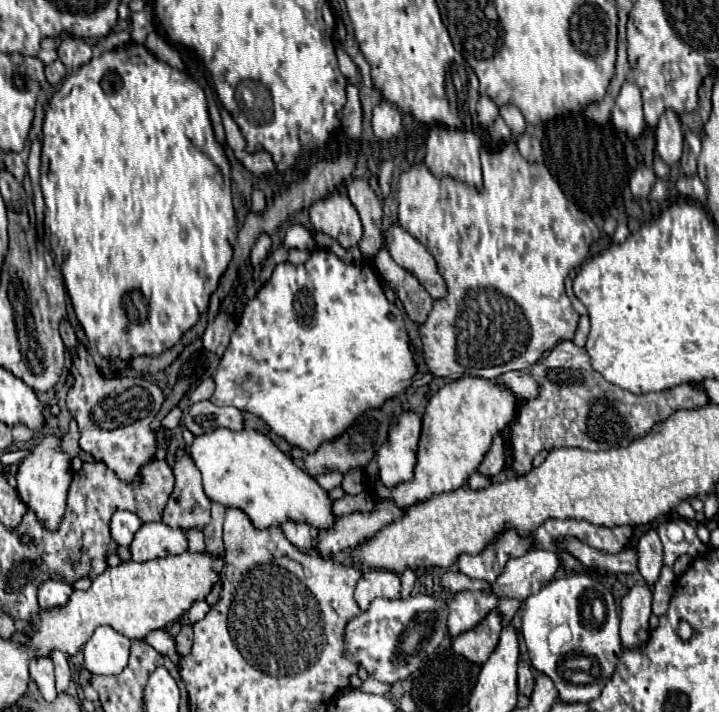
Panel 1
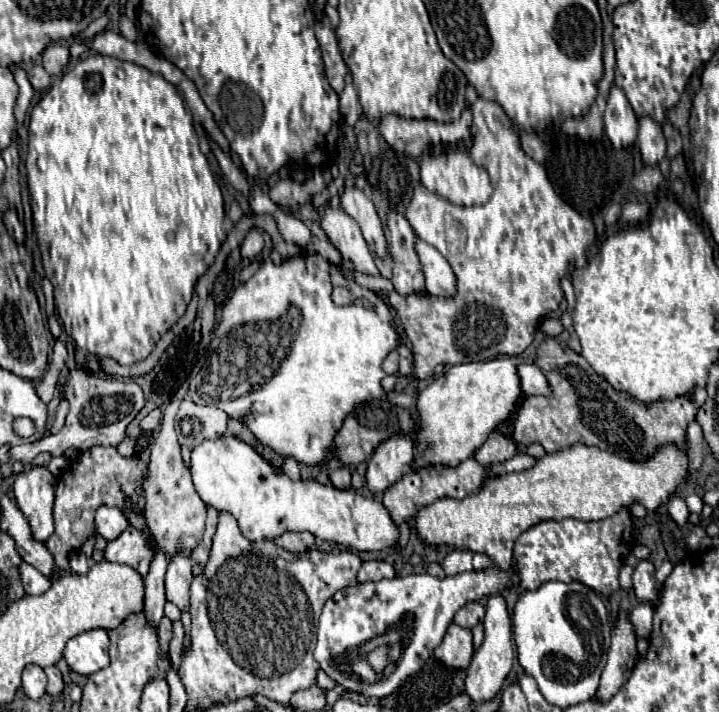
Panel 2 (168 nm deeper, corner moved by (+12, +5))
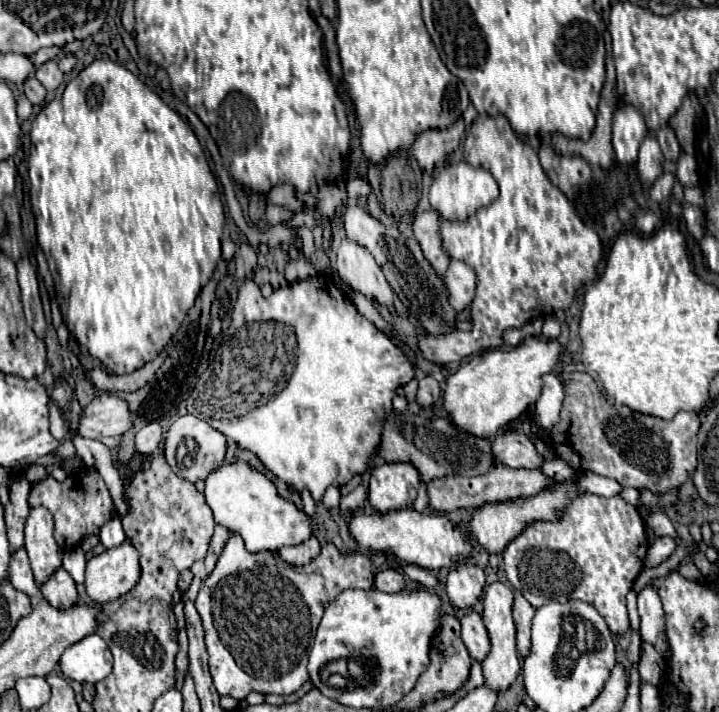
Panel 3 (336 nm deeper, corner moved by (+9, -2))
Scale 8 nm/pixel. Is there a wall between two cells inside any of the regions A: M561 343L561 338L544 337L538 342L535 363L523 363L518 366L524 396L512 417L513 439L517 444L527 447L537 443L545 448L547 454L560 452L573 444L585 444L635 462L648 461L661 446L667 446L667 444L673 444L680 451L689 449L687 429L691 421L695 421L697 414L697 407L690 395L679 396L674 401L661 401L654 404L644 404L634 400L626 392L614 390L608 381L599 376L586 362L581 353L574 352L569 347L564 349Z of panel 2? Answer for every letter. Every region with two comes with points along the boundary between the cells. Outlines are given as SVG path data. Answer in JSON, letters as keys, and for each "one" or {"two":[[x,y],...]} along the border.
{"A":{"two":[[535,362],[547,380],[551,391],[547,395],[524,396]]}}

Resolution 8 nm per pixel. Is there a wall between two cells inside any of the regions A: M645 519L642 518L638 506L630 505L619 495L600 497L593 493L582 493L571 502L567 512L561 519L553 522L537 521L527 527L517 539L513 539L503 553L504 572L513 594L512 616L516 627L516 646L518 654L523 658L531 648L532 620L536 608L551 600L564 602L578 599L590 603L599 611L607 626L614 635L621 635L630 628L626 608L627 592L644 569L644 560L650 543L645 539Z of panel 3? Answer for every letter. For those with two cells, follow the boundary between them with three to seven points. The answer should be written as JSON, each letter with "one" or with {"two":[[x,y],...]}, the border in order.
{"A":{"two":[[511,586],[514,586],[536,607]]}}

